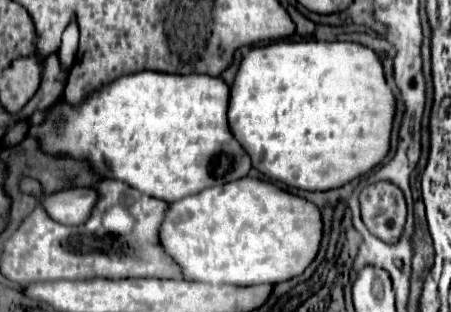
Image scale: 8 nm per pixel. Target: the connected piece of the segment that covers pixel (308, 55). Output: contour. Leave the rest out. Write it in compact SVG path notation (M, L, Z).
M304 40L300 42L272 42L260 48L250 48L242 54L242 62L230 84L230 100L228 100L228 126L240 146L248 152L252 166L272 182L282 182L286 186L298 190L332 190L344 186L346 182L354 180L356 176L366 174L372 170L390 148L390 132L392 132L392 118L394 118L394 94L384 80L382 62L374 50L348 41L317 41Z

